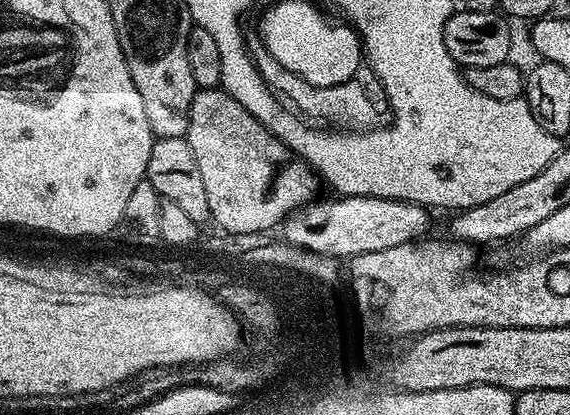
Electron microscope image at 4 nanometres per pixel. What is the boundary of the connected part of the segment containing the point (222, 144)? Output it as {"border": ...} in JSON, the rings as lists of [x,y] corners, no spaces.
{"border":[[[222,87],[196,91],[189,110],[185,139],[189,142],[189,150],[193,150],[193,158],[197,158],[201,179],[205,181],[211,220],[219,223],[218,227],[224,232],[249,234],[274,229],[274,224],[275,227],[280,225],[289,213],[316,199],[318,192],[315,191],[321,188],[315,169],[296,158],[291,149],[286,148],[256,116],[249,114],[249,110],[245,110],[245,106],[241,106],[241,102],[233,99]]]}

